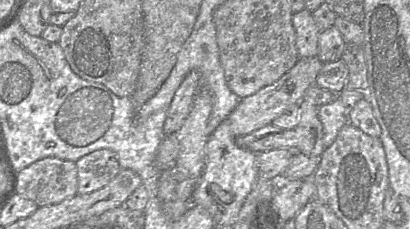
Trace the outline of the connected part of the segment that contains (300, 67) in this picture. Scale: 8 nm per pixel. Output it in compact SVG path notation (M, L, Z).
M317 56L299 58L296 64L273 84L263 87L257 93L242 98L237 107L229 114L228 120L233 134L248 135L258 129L272 124L287 108L299 104L307 89L316 84L317 76L323 63Z

